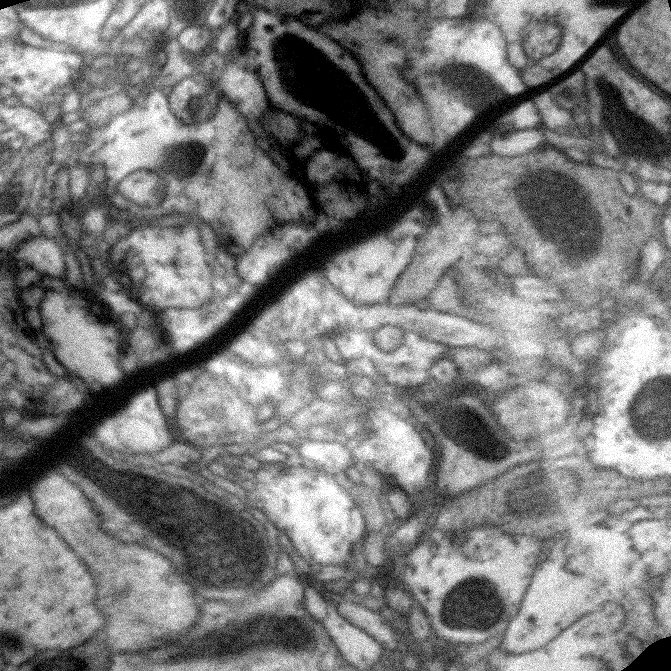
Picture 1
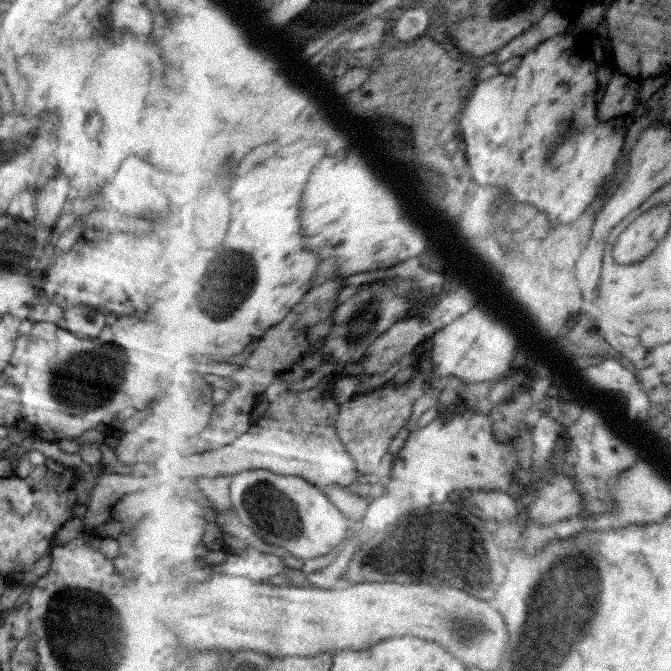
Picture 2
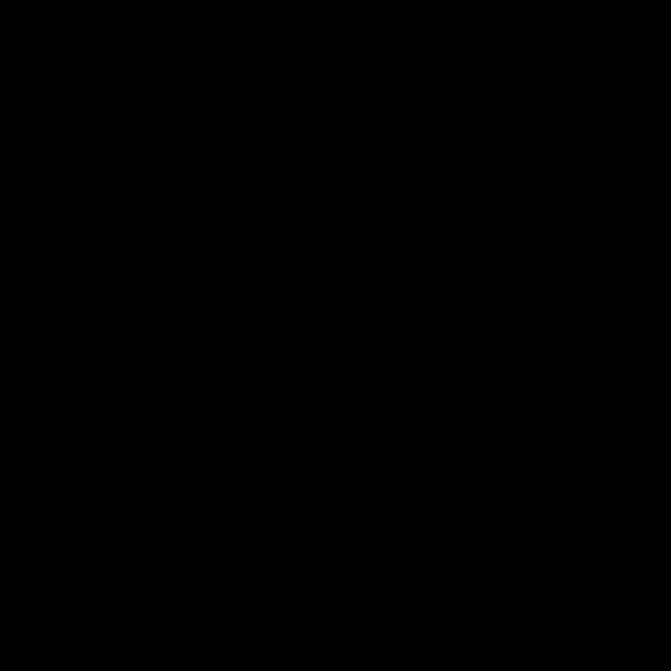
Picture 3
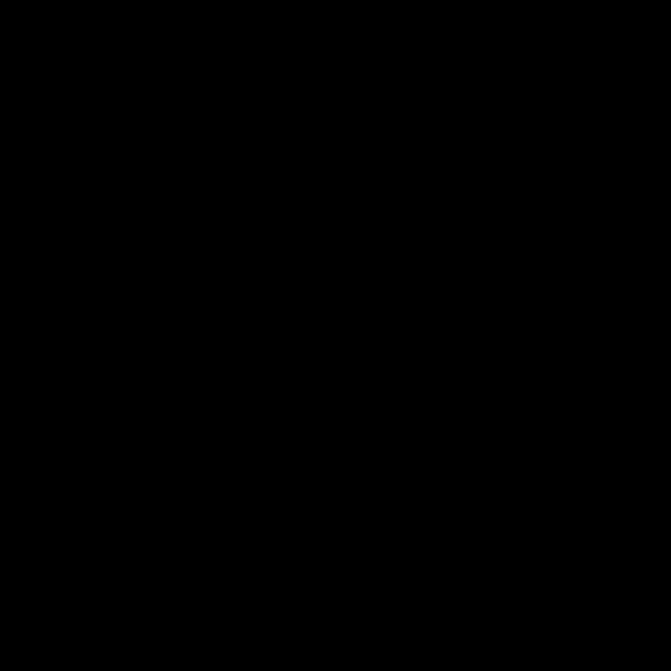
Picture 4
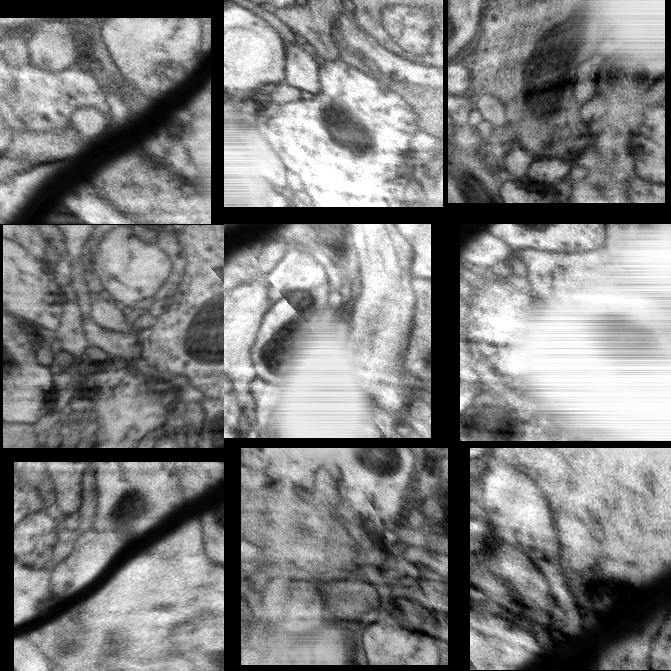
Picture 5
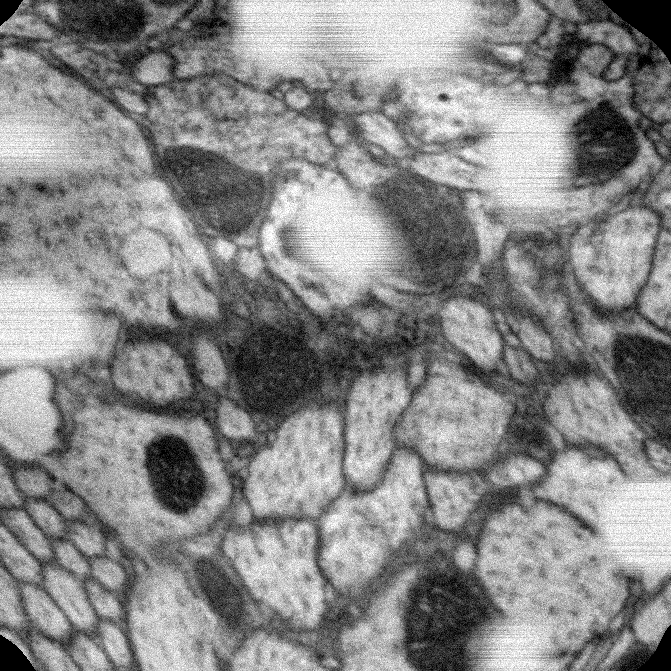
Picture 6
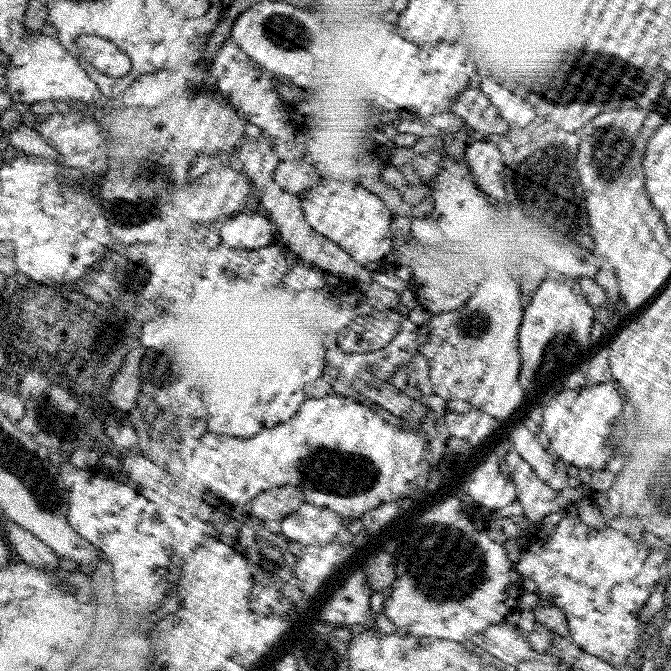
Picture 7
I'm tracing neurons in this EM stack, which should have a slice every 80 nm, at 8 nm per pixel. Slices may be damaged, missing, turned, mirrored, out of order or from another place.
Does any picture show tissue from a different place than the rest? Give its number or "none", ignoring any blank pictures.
6

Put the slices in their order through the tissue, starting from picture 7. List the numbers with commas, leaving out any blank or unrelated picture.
7, 2, 5, 1

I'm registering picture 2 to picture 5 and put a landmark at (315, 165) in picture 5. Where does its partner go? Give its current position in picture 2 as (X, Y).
(527, 94)

